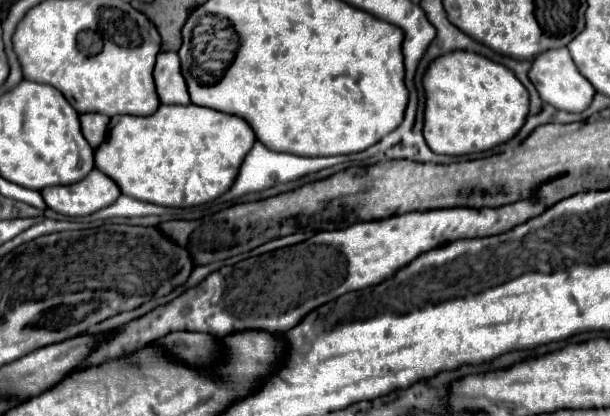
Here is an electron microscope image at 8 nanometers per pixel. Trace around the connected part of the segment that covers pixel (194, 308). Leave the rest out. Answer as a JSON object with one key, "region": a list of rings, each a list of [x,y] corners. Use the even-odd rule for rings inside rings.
{"region":[[[524,200],[500,208],[444,208],[410,212],[386,220],[360,222],[344,230],[318,232],[300,244],[260,256],[260,262],[256,264],[252,264],[254,260],[244,260],[238,264],[238,270],[224,266],[212,272],[204,282],[200,282],[196,288],[186,290],[170,304],[120,326],[116,330],[116,336],[94,350],[80,368],[100,364],[108,358],[124,356],[144,346],[146,342],[154,342],[164,334],[180,330],[206,332],[218,338],[238,330],[266,330],[272,334],[284,334],[314,308],[332,302],[346,292],[364,290],[392,278],[396,270],[404,268],[408,262],[428,250],[440,248],[452,240],[486,238],[508,232],[512,226],[528,222],[528,218],[540,216],[544,210],[546,206],[542,206],[540,200]],[[254,266],[258,266],[258,270],[254,270]]]}

